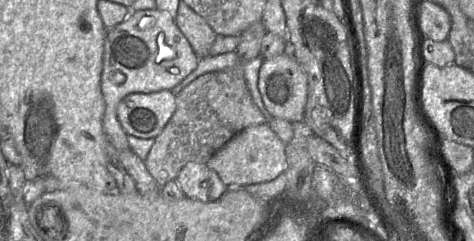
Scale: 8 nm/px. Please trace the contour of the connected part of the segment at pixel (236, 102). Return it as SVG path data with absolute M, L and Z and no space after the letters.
M262 21L250 25L241 35L236 49L238 63L222 71L210 72L201 75L188 84L176 95L176 110L163 131L155 138L145 166L158 186L163 187L169 181L175 180L181 169L190 162L206 163L220 148L233 136L243 129L266 123L264 114L253 102L244 75L244 64L260 55L262 40L267 30Z

